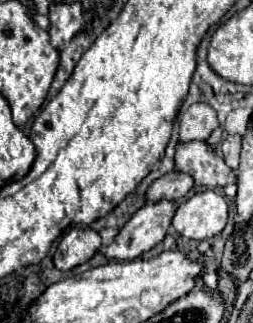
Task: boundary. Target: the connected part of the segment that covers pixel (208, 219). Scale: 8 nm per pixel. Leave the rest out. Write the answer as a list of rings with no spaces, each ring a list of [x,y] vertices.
[[[213,190],[197,192],[177,208],[173,228],[191,240],[209,240],[227,224],[229,206],[225,198]]]

